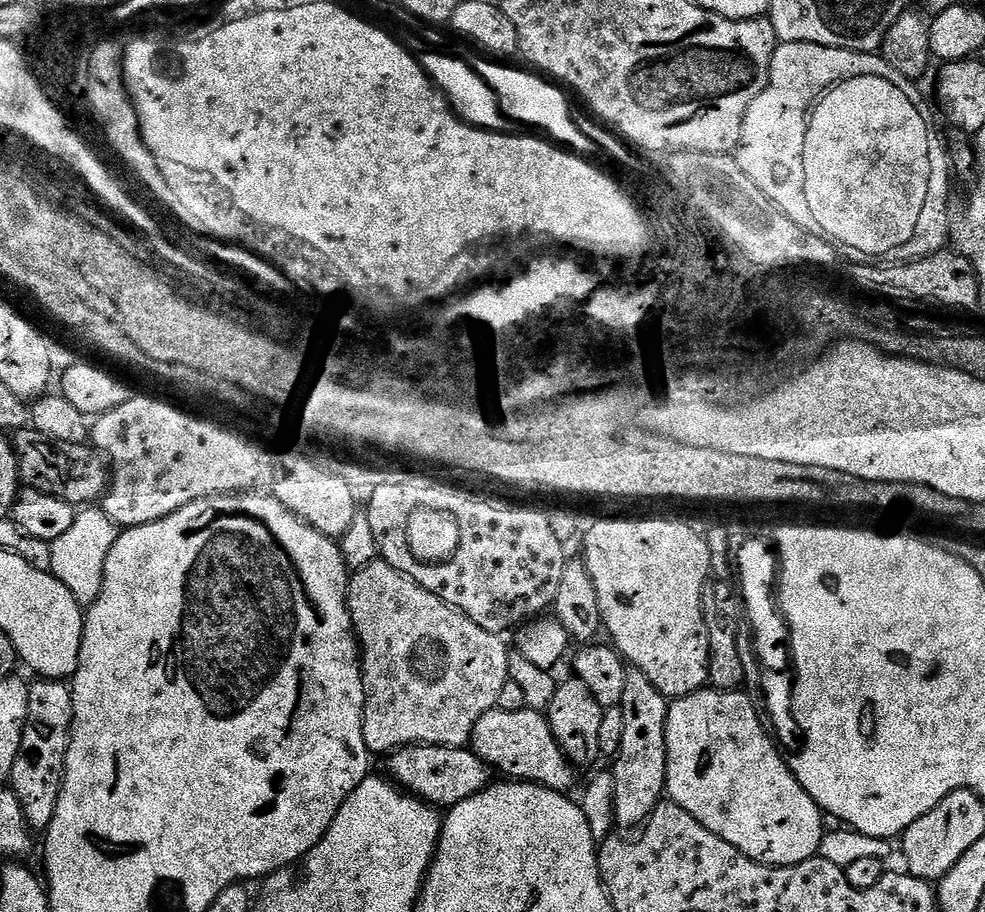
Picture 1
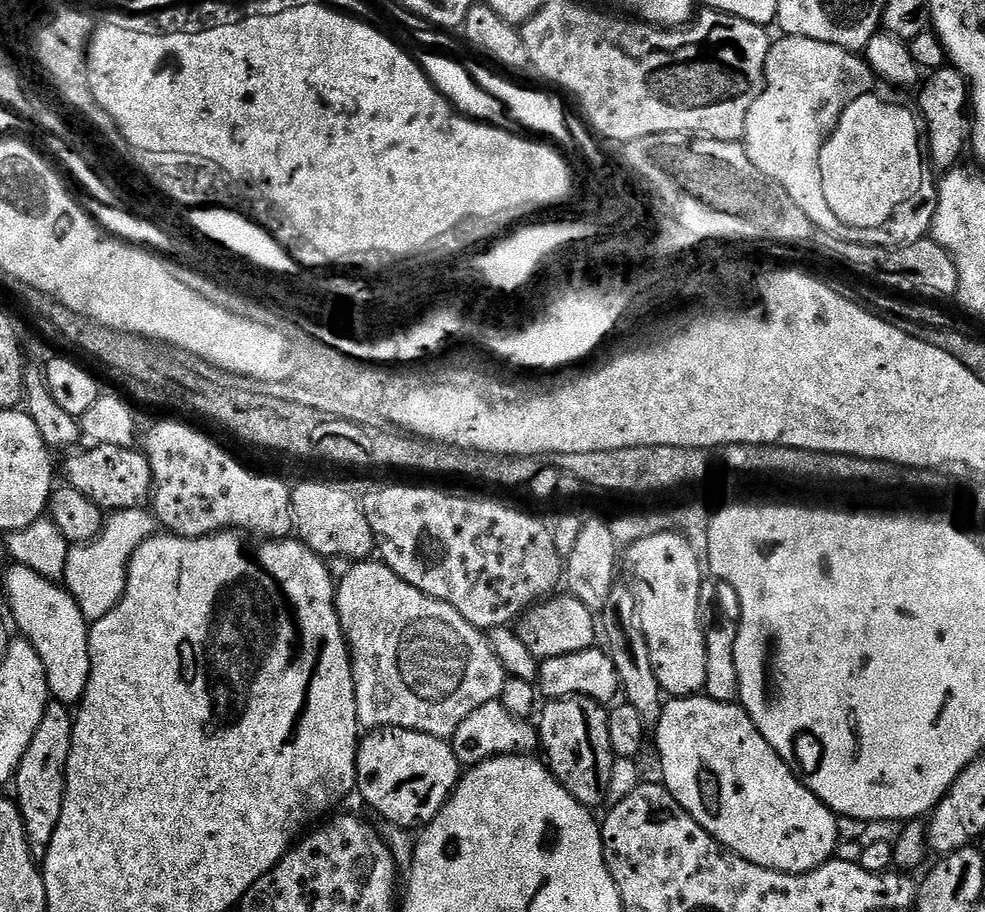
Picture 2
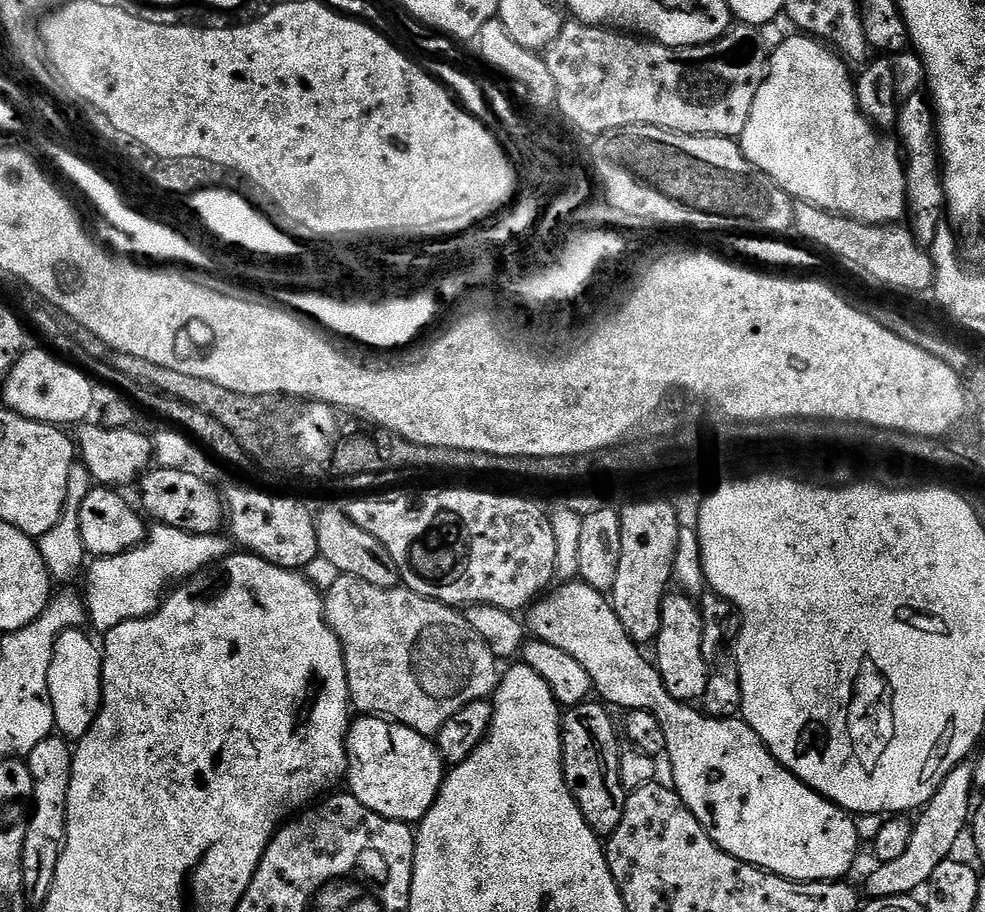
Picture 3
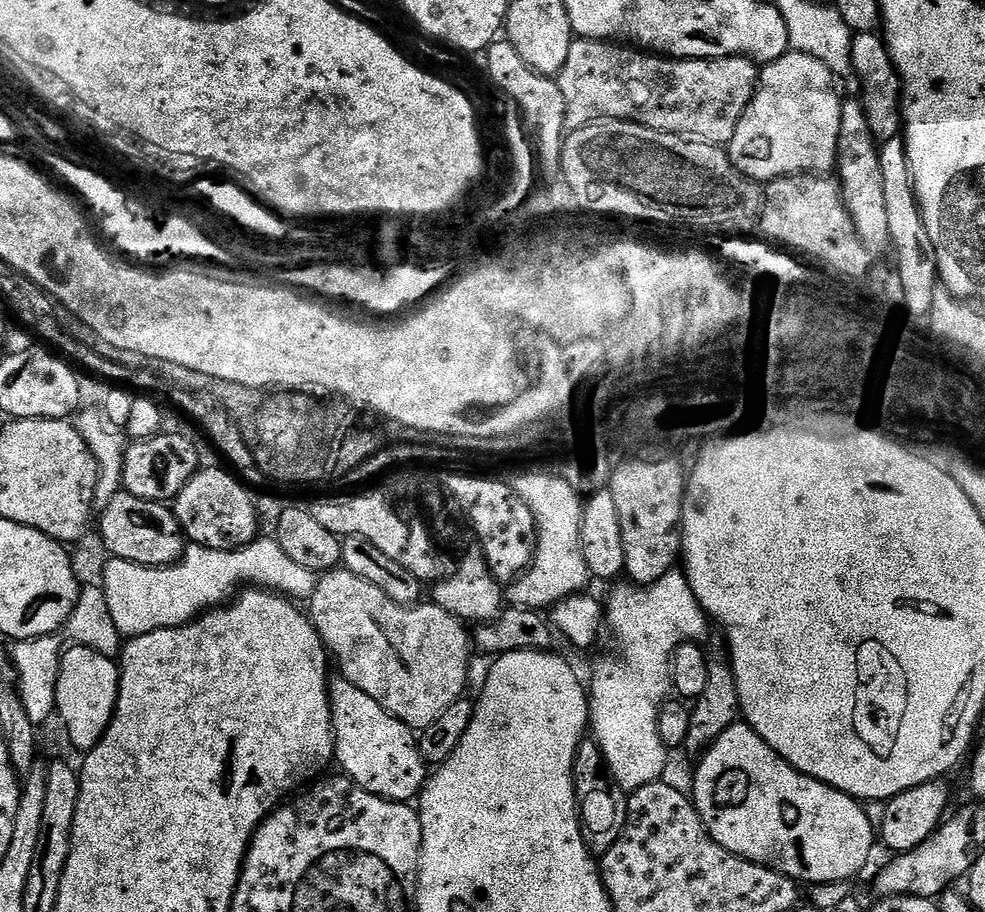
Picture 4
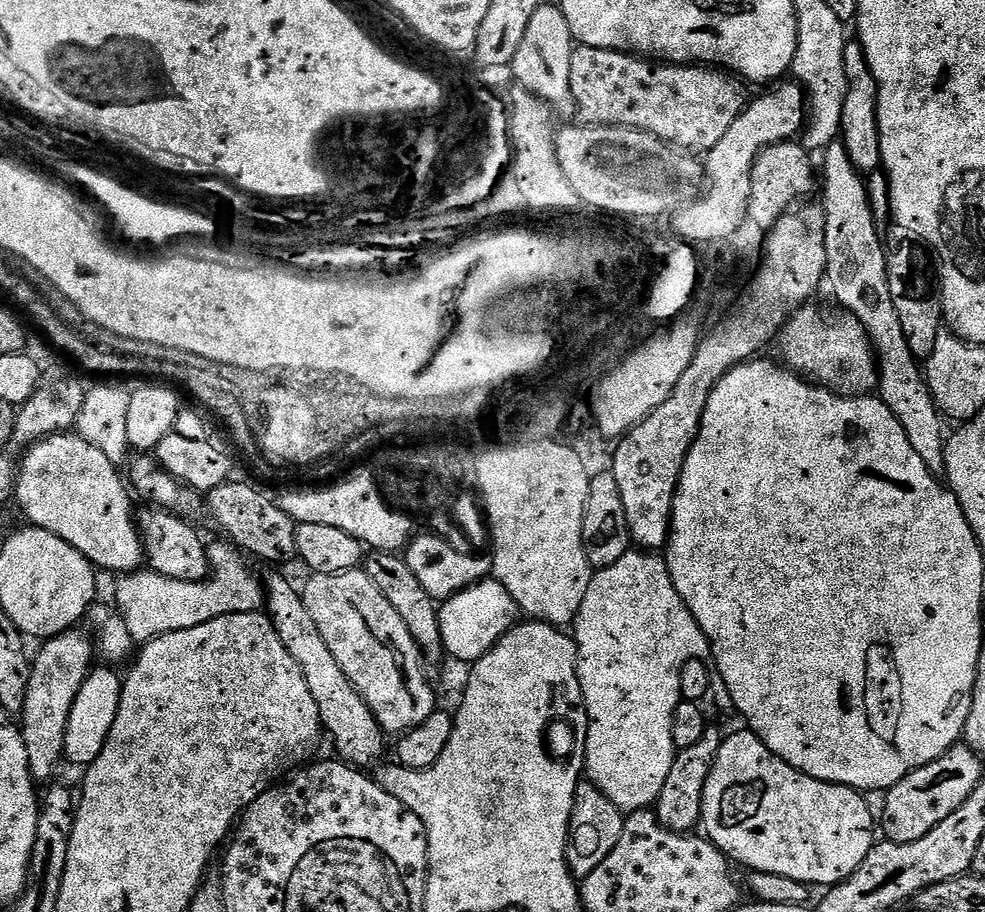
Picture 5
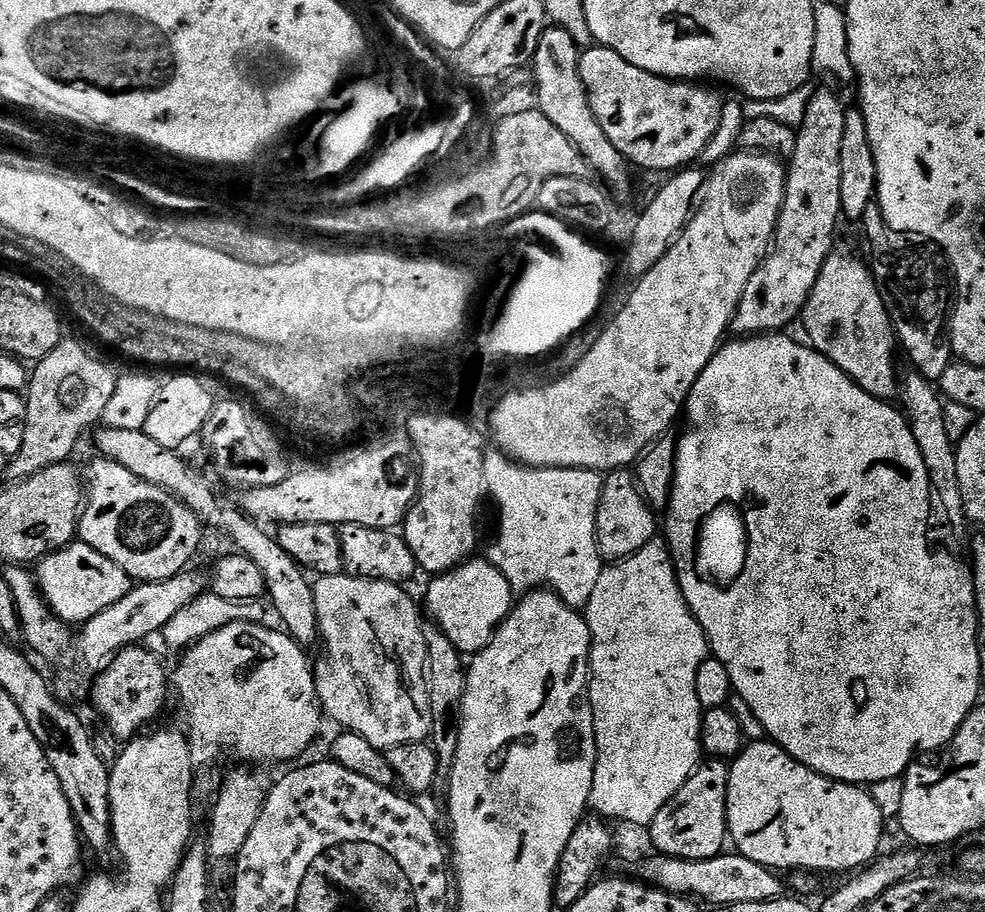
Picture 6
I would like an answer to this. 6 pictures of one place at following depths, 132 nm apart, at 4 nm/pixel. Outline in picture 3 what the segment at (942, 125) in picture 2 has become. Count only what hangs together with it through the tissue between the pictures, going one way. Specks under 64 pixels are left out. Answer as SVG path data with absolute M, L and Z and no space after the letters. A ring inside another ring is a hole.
M923 91L903 97L899 101L899 106L900 113L896 119L894 132L902 141L902 159L906 174L906 194L908 195L906 224L912 237L919 244L931 246L934 242L934 234L942 227L942 221L946 216L944 174L940 141L936 131L936 109L931 99ZM902 139L904 139L904 144ZM924 216L932 217L924 224Z

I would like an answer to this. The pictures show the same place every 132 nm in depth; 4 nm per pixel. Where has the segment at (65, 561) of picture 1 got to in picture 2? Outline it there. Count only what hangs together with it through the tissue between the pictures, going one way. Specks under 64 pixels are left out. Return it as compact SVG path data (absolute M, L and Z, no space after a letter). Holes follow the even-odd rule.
M143 507L128 508L124 512L112 512L105 519L99 536L89 544L77 544L69 547L63 587L78 602L78 610L89 622L106 618L124 597L128 582L128 564L132 556L144 542L157 535L158 525L151 511Z

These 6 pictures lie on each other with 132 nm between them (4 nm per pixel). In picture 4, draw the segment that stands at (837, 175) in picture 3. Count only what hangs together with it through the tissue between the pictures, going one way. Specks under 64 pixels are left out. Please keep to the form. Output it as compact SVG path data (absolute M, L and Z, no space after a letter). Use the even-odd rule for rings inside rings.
M789 50L782 58L763 65L758 72L756 93L726 148L733 166L757 182L780 176L831 173L831 168L833 171L837 167L842 103L836 86L830 69L810 54Z

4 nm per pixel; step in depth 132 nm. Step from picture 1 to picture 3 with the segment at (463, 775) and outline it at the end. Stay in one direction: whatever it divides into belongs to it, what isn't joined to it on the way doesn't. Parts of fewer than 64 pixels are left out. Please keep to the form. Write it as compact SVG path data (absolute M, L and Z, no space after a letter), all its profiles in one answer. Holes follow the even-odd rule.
M371 714L357 715L349 723L347 791L358 798L362 806L374 810L374 814L382 814L382 818L401 820L409 826L415 825L430 810L430 806L434 806L445 775L446 765L435 743L422 733L415 732L413 728Z

